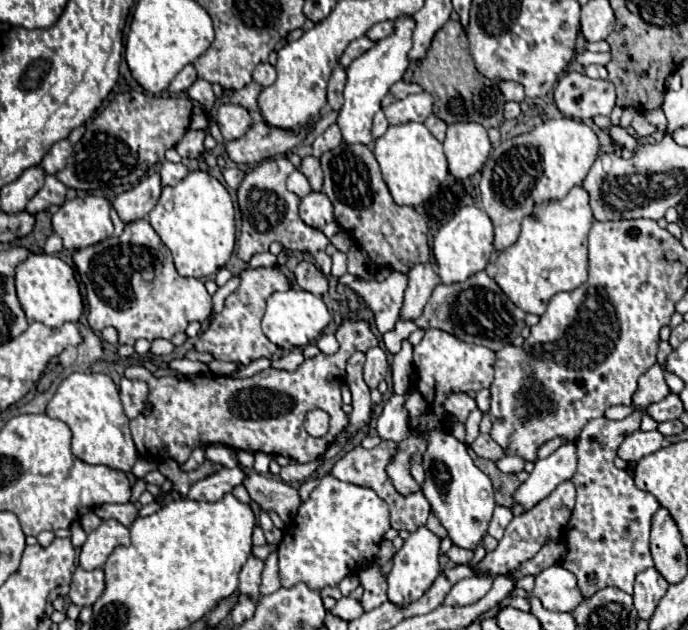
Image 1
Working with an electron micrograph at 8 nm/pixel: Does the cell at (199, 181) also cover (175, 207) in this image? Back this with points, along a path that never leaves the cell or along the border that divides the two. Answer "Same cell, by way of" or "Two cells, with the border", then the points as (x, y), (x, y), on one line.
Same cell, by way of (185, 191)

